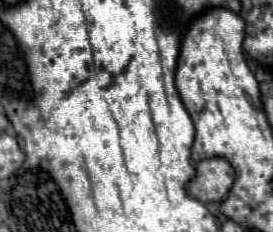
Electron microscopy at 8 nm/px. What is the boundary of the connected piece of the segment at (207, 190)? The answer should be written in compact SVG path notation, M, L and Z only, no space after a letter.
M204 159L196 163L196 177L188 183L188 193L202 203L224 201L236 181L232 165L224 159Z

